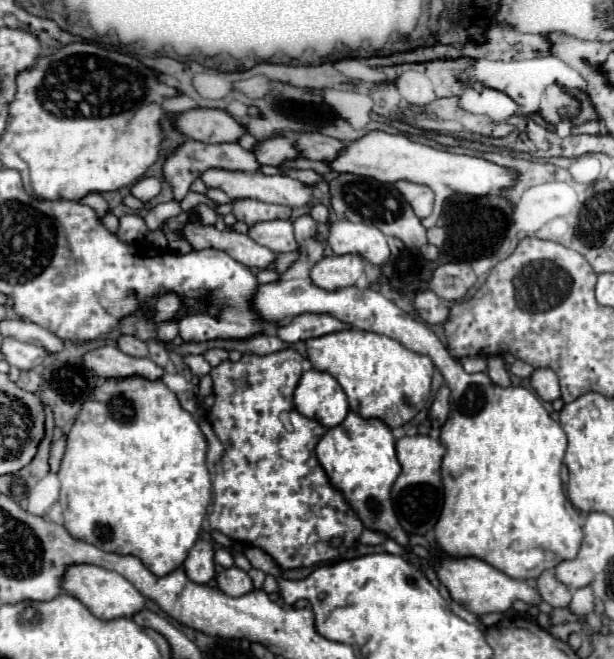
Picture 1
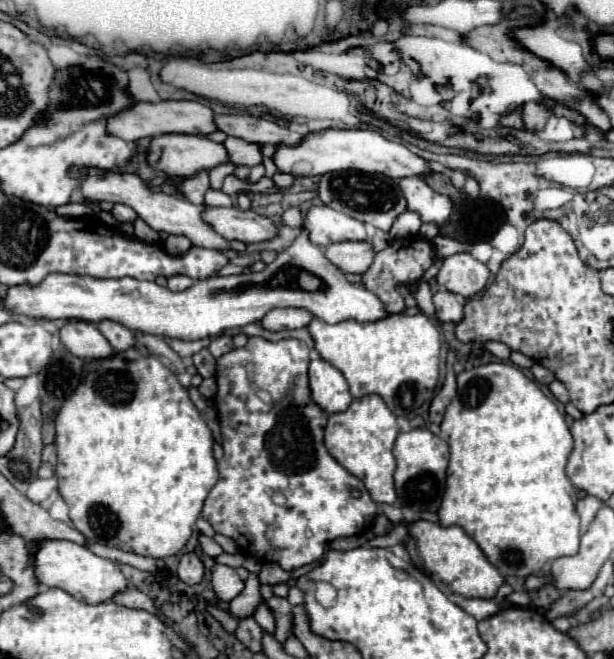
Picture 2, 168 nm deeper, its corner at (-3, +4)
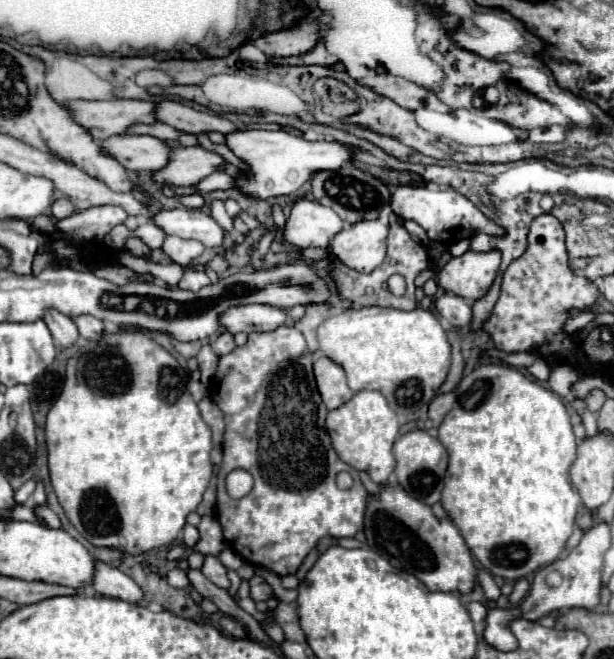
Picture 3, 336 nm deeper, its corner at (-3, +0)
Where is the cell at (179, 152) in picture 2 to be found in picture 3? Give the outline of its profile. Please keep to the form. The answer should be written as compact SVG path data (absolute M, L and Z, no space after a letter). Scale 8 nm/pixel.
M137 134L107 138L105 142L101 142L101 148L107 154L113 154L129 172L159 172L169 164L175 150L165 140Z

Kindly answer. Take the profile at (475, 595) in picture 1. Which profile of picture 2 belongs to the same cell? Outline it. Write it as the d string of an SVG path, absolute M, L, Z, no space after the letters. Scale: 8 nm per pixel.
M417 520L407 526L407 538L403 540L403 548L409 560L427 572L429 576L437 576L439 582L447 584L451 592L467 596L467 598L493 598L497 588L503 584L503 576L497 568L485 558L481 548L471 540L471 536L461 526L441 526L429 520Z

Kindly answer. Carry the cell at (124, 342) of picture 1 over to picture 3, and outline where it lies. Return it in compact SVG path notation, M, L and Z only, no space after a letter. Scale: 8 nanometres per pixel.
M95 316L75 318L75 324L79 328L79 334L85 340L101 340L103 334L105 334L105 324L99 318L95 318Z

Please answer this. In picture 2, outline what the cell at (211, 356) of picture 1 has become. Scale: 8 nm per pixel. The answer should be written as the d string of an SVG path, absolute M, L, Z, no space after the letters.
M223 334L223 336L217 336L217 338L213 338L213 340L211 340L209 352L211 352L215 358L219 358L219 356L227 354L231 348L233 348L233 340L231 340L231 336Z

